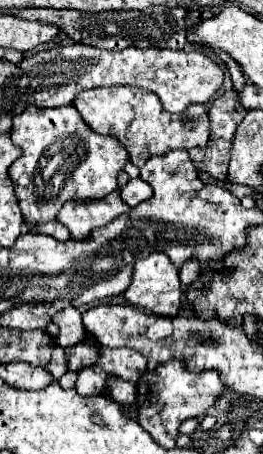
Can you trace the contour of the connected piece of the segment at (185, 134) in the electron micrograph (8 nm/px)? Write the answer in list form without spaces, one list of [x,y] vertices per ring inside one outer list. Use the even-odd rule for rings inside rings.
[[[120,85],[81,91],[73,105],[95,133],[121,141],[121,145],[129,149],[131,163],[137,167],[143,167],[147,157],[169,153],[173,149],[191,151],[193,147],[205,147],[209,137],[209,117],[205,105],[189,105],[183,113],[173,115],[161,107],[155,93],[141,87]]]

